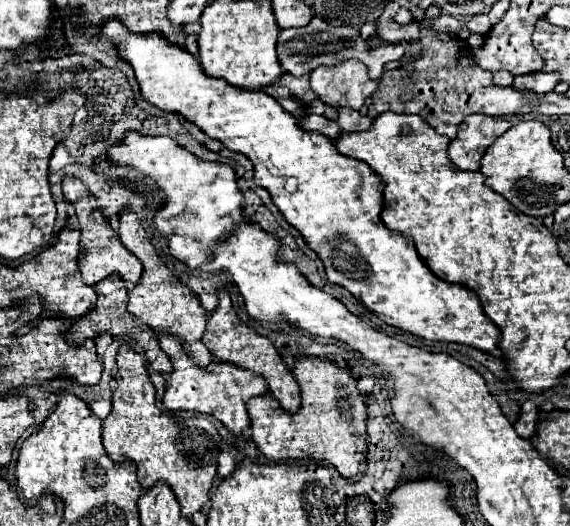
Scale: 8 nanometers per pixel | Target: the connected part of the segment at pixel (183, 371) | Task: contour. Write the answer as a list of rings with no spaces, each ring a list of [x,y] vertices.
[[[159,334],[159,346],[161,350],[171,358],[173,372],[169,374],[169,380],[165,384],[165,396],[163,406],[169,410],[195,410],[203,414],[215,416],[227,430],[233,434],[241,434],[249,426],[249,414],[247,414],[247,400],[255,396],[267,394],[267,382],[261,374],[239,368],[235,364],[227,364],[221,360],[211,360],[207,366],[197,366],[191,362],[191,358],[185,354],[179,338],[173,334]]]

